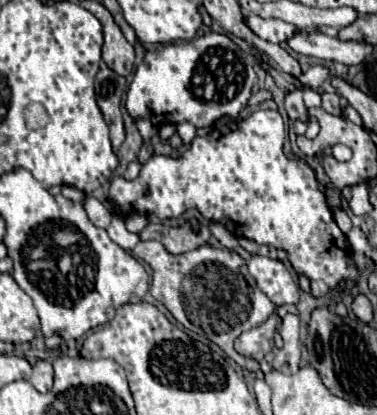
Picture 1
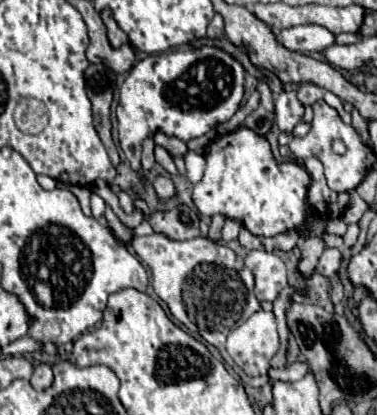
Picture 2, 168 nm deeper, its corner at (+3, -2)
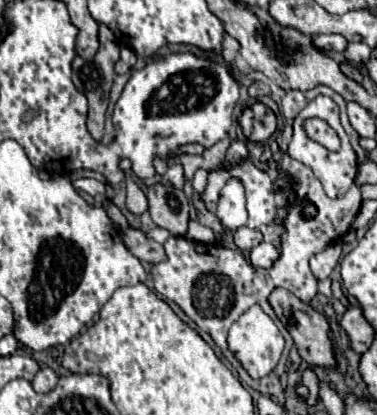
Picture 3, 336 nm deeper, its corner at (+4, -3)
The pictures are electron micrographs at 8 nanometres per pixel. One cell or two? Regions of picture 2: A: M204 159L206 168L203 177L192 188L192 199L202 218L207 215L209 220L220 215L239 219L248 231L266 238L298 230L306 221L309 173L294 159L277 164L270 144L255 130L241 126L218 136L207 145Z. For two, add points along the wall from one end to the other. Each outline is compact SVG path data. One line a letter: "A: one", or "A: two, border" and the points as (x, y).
A: one

